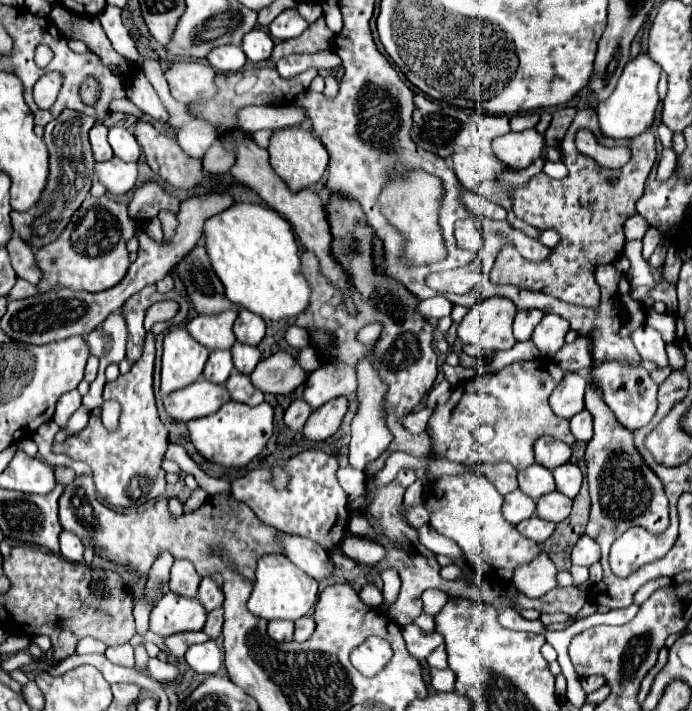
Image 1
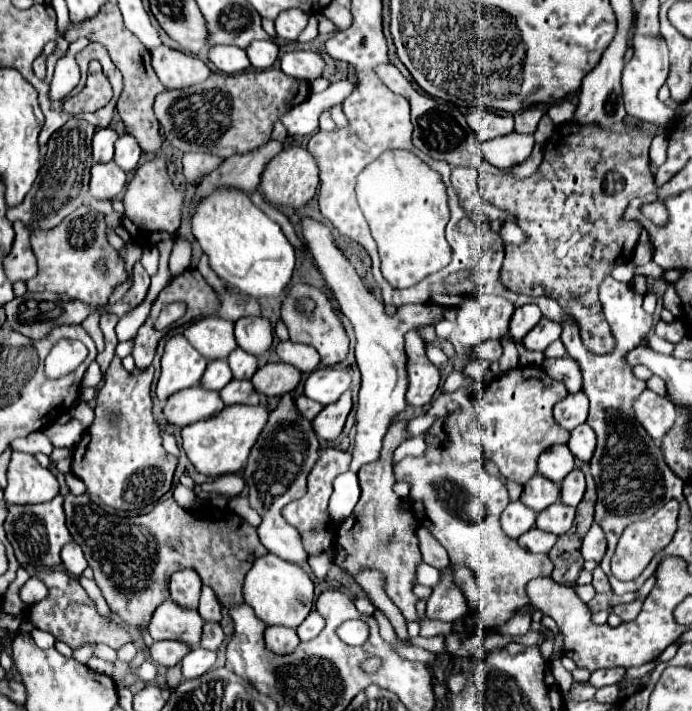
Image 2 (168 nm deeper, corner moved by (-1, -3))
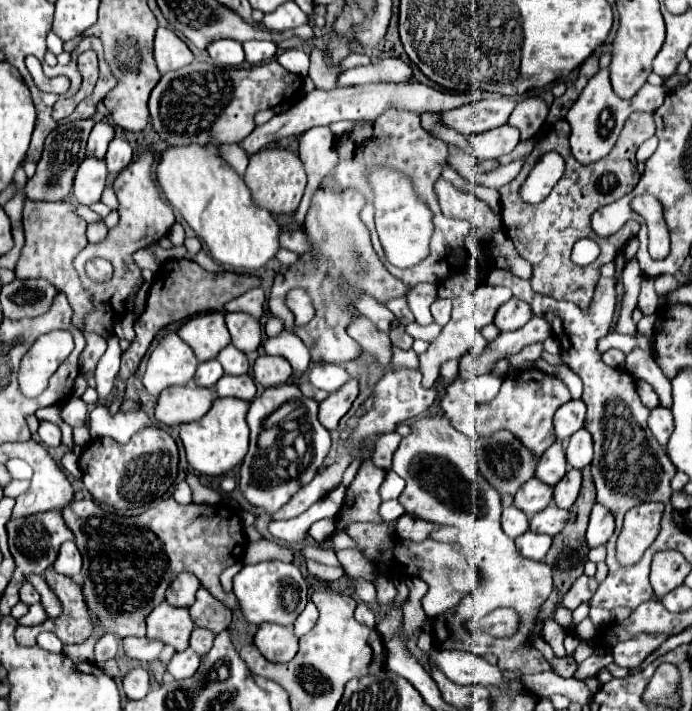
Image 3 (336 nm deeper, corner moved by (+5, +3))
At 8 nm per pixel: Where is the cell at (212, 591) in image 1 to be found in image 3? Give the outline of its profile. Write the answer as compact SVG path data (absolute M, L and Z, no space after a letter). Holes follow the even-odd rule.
M204 587L198 589L196 601L190 607L190 617L196 627L206 627L214 633L224 631L232 621L232 611L226 605L220 605Z

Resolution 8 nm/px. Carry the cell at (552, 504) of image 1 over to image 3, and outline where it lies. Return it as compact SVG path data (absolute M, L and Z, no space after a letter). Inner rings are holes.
M552 503L552 505L548 505L548 509L536 513L536 517L530 519L530 531L546 533L546 535L554 537L556 533L560 533L564 529L566 521L568 521L568 511L556 507Z

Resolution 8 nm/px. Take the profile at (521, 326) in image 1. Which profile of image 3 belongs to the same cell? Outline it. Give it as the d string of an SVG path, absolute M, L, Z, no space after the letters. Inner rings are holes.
M512 297L508 303L504 303L496 317L494 317L494 325L500 331L516 331L520 329L524 323L528 323L532 317L532 307L526 301L520 301L516 297Z

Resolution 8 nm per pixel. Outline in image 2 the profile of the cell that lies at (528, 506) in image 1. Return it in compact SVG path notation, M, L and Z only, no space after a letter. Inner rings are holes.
M514 501L502 513L502 529L506 535L518 539L524 531L530 531L536 523L536 513L530 511L524 503Z

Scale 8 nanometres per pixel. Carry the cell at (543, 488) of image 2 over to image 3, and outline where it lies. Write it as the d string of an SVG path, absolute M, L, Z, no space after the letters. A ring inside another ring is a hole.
M532 477L528 479L518 493L514 495L514 505L518 509L522 509L528 517L532 517L534 513L546 509L552 503L552 487L544 485L540 479Z

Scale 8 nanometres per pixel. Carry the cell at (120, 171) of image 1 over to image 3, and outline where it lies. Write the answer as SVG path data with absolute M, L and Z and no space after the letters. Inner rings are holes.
M86 157L74 177L74 187L72 195L80 205L92 205L98 203L102 197L102 191L106 187L106 161L96 159L96 157Z

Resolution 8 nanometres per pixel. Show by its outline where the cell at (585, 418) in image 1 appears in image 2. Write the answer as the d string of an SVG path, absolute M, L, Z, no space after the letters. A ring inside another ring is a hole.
M584 423L582 427L576 427L570 433L570 441L568 447L572 451L572 455L584 463L588 463L594 455L594 447L596 447L596 435L594 431Z

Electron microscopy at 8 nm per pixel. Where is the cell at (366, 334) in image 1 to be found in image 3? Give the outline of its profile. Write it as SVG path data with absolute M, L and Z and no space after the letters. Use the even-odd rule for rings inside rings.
M316 363L308 369L308 383L316 389L324 389L328 393L340 389L348 381L348 373L344 367L334 363Z

